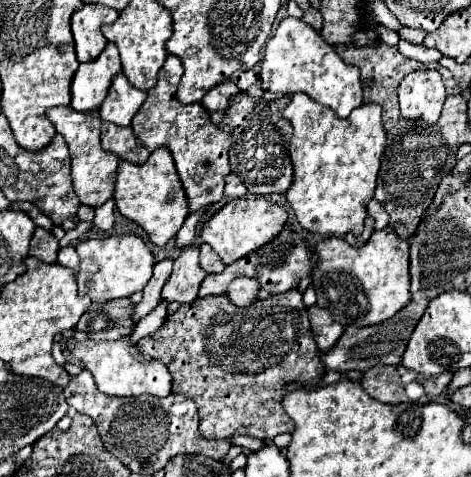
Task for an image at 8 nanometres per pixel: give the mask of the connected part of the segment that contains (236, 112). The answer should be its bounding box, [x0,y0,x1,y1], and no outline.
[223,96,293,196]

